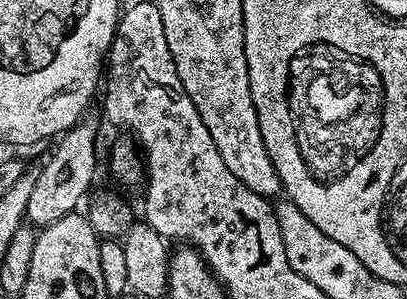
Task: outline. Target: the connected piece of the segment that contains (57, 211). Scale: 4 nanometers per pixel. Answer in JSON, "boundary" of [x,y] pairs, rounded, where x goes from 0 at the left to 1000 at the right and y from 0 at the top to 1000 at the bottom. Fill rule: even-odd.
{"boundary":[[[209,391],[160,438],[140,468],[128,525],[101,572],[91,575],[81,642],[66,672],[61,729],[88,759],[111,759],[174,719],[189,702],[192,679],[224,642],[224,619],[236,579],[236,472],[241,438],[224,391]]]}

